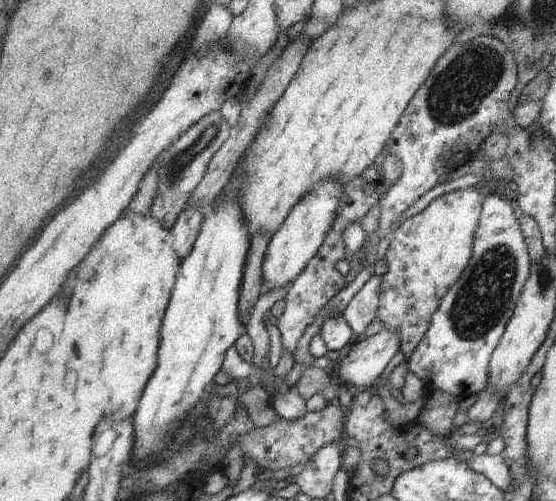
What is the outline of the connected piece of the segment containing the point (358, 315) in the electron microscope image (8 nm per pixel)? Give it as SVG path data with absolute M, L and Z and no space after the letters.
M371 277L353 296L342 316L355 335L363 335L367 326L375 319L379 305L378 277Z

